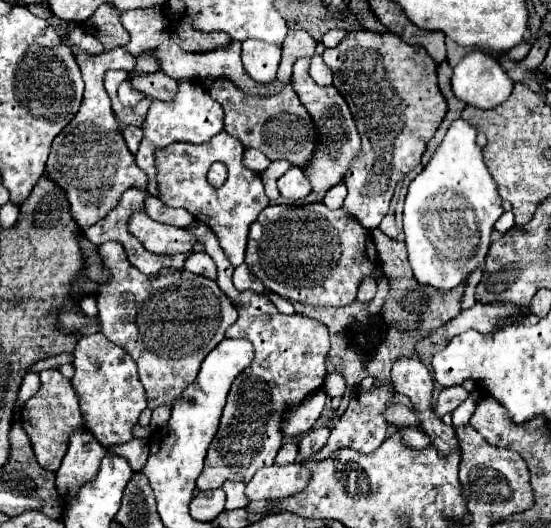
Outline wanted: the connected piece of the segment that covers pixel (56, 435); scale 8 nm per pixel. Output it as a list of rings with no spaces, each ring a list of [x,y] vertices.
[[[44,370],[40,372],[40,390],[38,394],[28,400],[28,404],[22,410],[22,428],[26,430],[36,460],[44,470],[56,472],[60,468],[60,462],[68,450],[68,442],[70,442],[70,434],[76,432],[78,428],[84,428],[84,416],[80,412],[80,404],[78,404],[78,396],[76,390],[72,388],[72,382],[68,378],[64,378],[58,370]]]

